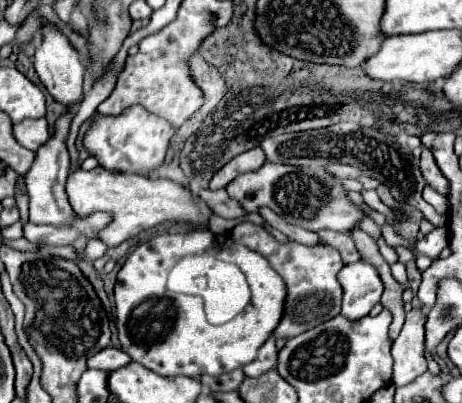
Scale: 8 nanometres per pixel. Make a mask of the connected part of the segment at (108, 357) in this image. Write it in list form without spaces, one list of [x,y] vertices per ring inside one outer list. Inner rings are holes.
[[[108,346],[104,350],[100,350],[96,356],[88,358],[88,368],[90,366],[126,366],[130,364],[132,358],[128,354],[124,354],[122,348],[114,348],[114,346]]]

